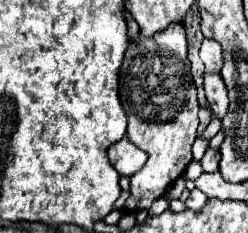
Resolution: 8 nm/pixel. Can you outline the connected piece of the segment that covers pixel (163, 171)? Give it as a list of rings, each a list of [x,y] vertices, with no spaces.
[[[172,23],[166,31],[154,35],[154,39],[130,39],[120,67],[120,103],[128,115],[128,139],[148,155],[144,167],[130,177],[130,197],[126,201],[128,211],[140,211],[160,199],[168,191],[168,185],[172,185],[192,161],[200,107],[186,57],[186,31],[182,23]]]

